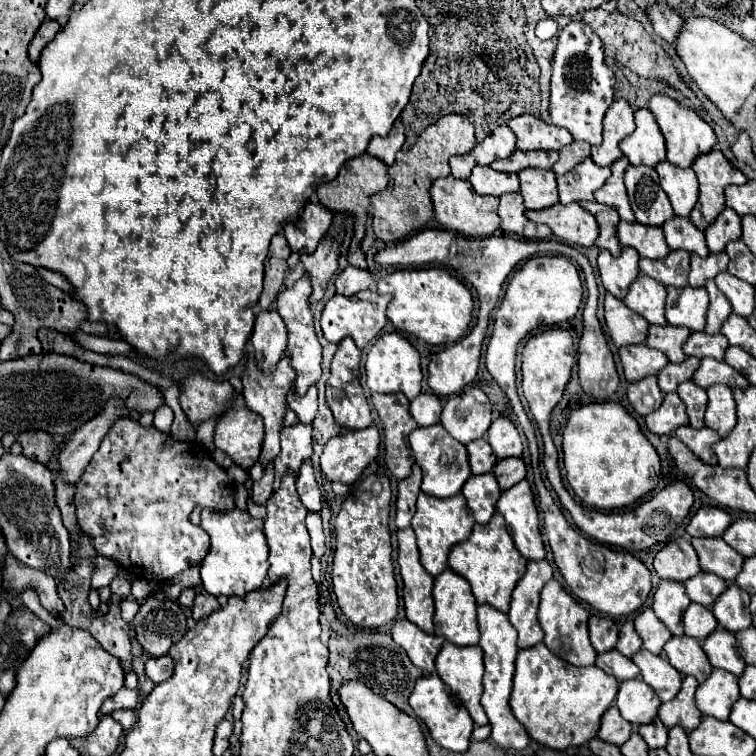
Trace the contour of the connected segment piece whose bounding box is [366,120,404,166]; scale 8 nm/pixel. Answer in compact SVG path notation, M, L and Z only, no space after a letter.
M400 120L394 122L388 138L382 138L382 136L374 136L366 148L368 154L372 154L374 158L380 158L386 166L390 166L394 162L394 156L396 152L402 148L404 144L404 126Z

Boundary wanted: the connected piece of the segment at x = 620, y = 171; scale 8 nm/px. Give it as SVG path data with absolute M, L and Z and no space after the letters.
M626 158L616 160L610 166L612 176L608 178L608 182L594 196L596 196L596 202L612 206L620 214L622 220L634 222L634 212L630 208L630 202L628 202L628 196L626 196L626 186L624 186L624 172L626 172L626 168L628 168L628 160Z

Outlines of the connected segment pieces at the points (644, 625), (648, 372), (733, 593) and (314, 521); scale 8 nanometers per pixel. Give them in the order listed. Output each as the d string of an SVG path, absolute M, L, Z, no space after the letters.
M646 608L634 618L634 628L644 642L644 648L652 654L662 654L664 644L672 638L670 630L656 618L652 608Z
M646 344L620 348L620 360L628 382L638 382L646 376L656 376L668 364L668 358L664 358L660 350L652 350Z
M728 586L728 590L720 594L718 602L712 606L712 612L724 630L736 634L752 624L748 614L748 604L750 604L750 596L744 594L744 590L736 590L736 586Z
M308 514L306 526L308 526L310 538L312 538L312 552L314 552L314 556L322 558L324 552L326 552L326 546L324 546L324 532L322 532L320 516L318 514Z

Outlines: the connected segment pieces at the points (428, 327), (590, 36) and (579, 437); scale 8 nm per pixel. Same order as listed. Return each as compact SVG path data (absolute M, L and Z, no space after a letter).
M404 268L388 274L378 282L378 292L390 292L390 322L404 332L422 338L428 344L454 344L460 340L472 320L472 294L444 268Z
M570 22L566 28L562 28L552 60L552 70L552 124L570 130L574 140L584 140L592 146L598 146L602 142L604 114L614 102L614 74L604 64L600 38L586 22Z
M594 402L574 410L563 430L562 452L568 484L588 506L624 508L658 486L660 458L622 404Z

